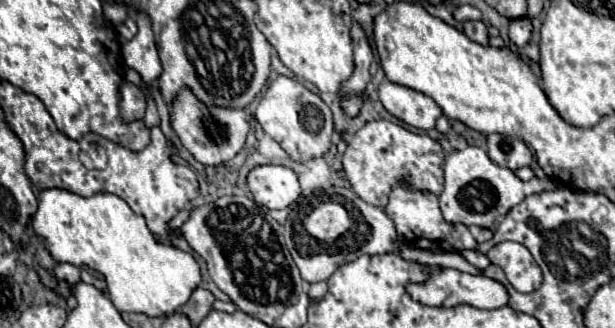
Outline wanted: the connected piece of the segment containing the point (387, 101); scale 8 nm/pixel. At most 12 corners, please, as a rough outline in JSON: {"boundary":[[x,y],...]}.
{"boundary":[[389,80],[379,100],[389,114],[421,130],[443,110],[433,98]]}

